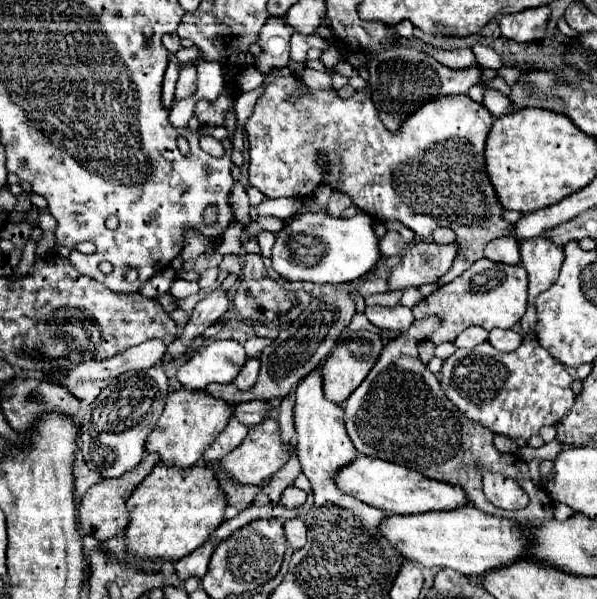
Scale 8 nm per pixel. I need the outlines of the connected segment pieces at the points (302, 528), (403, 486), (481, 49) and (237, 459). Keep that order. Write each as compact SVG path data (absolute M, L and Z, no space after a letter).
M301 518L285 520L285 536L293 550L299 550L305 546L305 534L307 534L307 526Z
M357 456L357 460L349 466L345 466L337 476L335 476L337 486L349 494L359 498L361 502L381 508L391 514L421 514L421 512L439 512L439 510L453 510L459 506L467 506L469 500L465 496L465 490L461 486L449 484L449 482L439 482L433 478L427 478L411 468L379 460L379 458L369 458L369 456Z
M473 46L473 53L479 66L487 69L499 69L503 66L501 57L487 46Z
M265 418L261 424L253 426L247 434L247 438L223 460L225 470L239 482L239 484L257 484L261 486L265 480L269 480L281 466L287 464L289 456L293 452L293 446L285 444L281 440L281 430L275 418Z

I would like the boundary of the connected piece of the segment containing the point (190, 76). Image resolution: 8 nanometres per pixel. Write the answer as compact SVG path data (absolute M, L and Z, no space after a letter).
M195 64L183 66L183 70L179 72L179 80L177 80L175 100L189 98L191 94L195 94L195 90L197 90L197 68L195 68Z

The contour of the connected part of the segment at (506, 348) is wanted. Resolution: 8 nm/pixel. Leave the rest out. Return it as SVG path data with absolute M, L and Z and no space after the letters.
M495 328L495 330L489 332L489 344L493 348L499 348L501 352L513 352L513 350L517 350L521 346L521 342L523 342L523 336L517 334L515 330Z

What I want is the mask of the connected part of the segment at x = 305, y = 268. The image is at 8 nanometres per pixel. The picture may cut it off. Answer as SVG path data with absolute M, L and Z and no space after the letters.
M315 198L305 200L305 212L293 218L277 236L273 246L273 270L289 282L343 284L365 280L377 270L381 258L379 238L373 232L371 216L357 212L353 218L333 218L323 210L311 212Z

